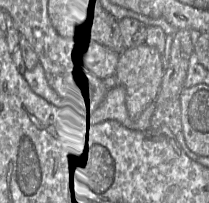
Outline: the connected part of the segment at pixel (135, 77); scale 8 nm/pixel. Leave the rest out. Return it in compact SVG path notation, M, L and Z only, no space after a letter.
M147 44L127 48L120 54L115 75L126 90L128 114L137 120L156 101L164 75L163 58Z

